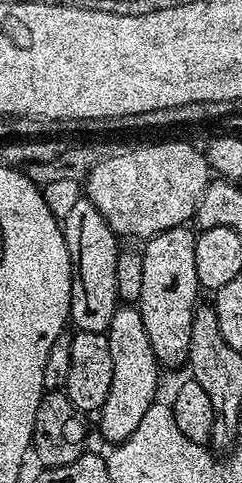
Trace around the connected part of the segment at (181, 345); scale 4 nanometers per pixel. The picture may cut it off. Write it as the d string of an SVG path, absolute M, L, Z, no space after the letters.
M187 225L175 226L147 239L142 247L143 279L138 309L142 324L146 324L146 332L150 335L154 356L164 368L183 367L188 361L192 311L198 305L196 293L202 290L194 268L196 234L188 229Z

